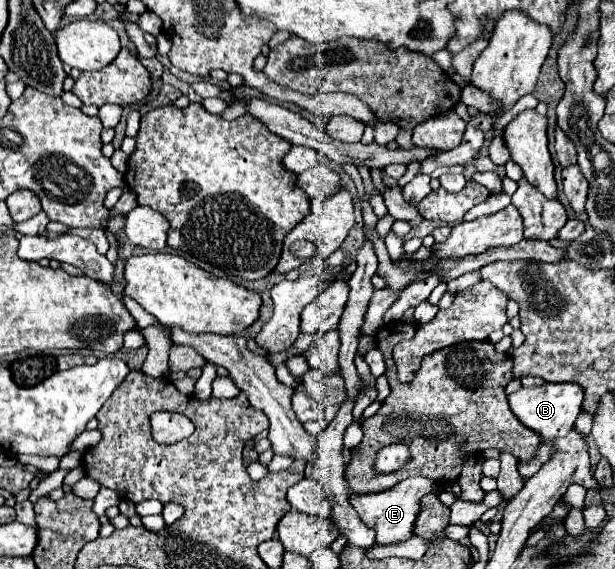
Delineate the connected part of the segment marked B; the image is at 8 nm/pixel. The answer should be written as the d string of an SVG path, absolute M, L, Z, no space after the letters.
M546 383L544 387L530 387L530 389L518 389L516 393L508 395L508 403L512 413L532 431L540 433L546 441L554 437L566 435L582 409L582 397L584 391L578 383Z

